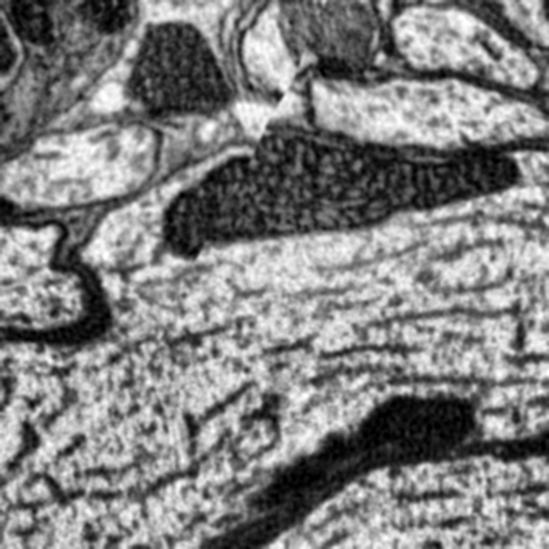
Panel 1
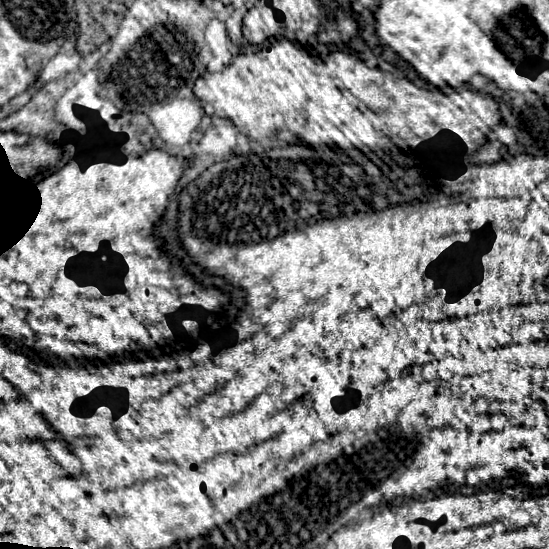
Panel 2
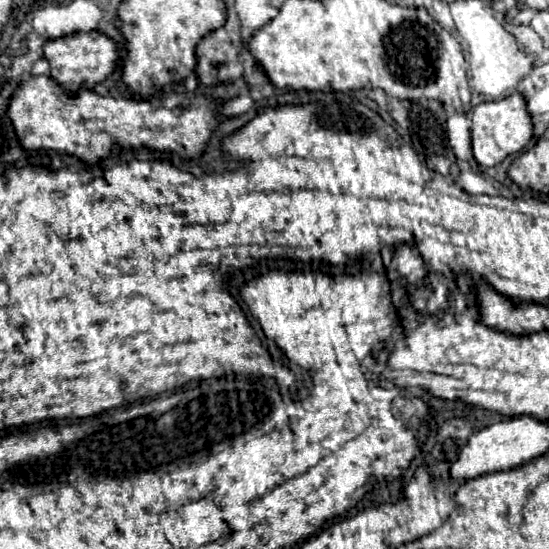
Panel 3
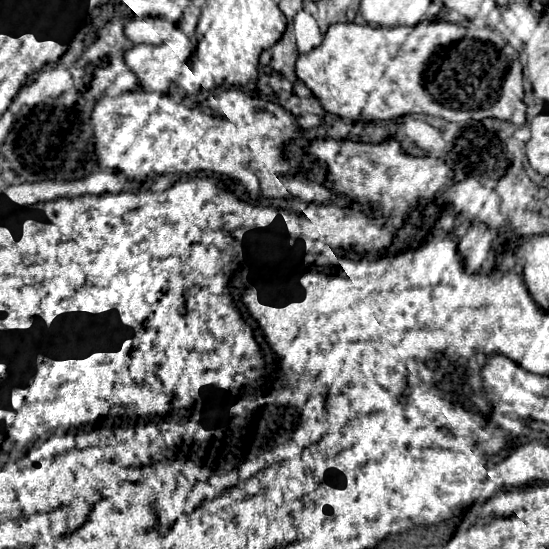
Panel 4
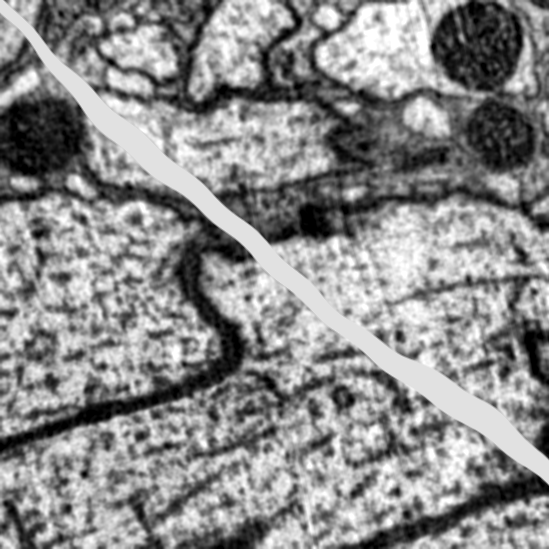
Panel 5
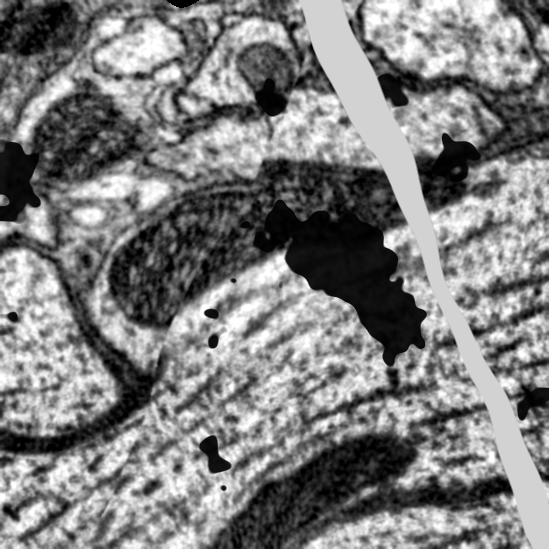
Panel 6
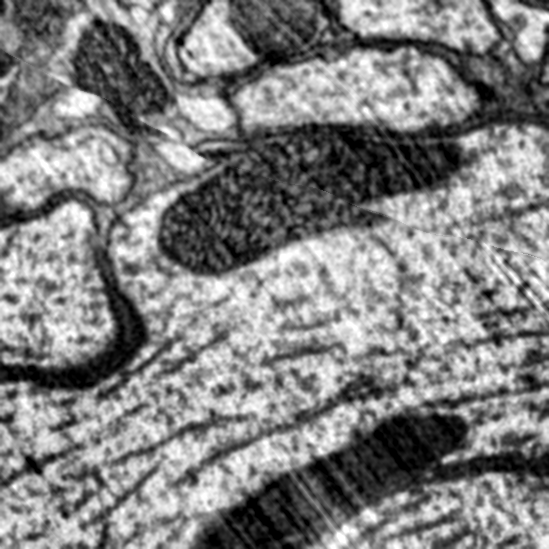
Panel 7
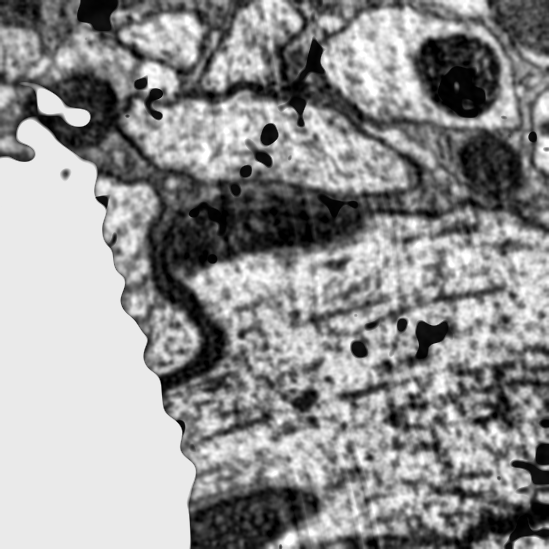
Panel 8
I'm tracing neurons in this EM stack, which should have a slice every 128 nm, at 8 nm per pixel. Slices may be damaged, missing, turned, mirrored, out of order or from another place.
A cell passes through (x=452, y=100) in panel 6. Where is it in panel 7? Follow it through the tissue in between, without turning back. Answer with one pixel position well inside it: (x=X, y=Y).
(x=402, y=89)

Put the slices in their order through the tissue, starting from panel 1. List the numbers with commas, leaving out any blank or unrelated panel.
1, 7, 6, 2, 8, 5, 4, 3

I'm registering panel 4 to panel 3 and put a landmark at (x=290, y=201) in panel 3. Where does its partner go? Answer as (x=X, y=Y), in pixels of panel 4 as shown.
(x=318, y=210)

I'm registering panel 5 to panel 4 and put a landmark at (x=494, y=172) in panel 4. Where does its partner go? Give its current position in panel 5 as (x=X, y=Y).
(x=507, y=158)

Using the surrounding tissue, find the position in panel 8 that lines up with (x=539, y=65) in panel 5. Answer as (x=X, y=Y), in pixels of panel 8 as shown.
(x=520, y=101)

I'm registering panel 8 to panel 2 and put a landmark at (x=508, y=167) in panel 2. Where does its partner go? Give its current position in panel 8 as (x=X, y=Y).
(x=464, y=206)

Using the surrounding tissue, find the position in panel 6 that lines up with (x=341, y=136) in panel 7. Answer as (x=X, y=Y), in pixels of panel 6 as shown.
(x=348, y=170)

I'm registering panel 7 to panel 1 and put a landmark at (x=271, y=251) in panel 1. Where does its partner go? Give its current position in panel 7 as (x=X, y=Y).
(x=263, y=263)

